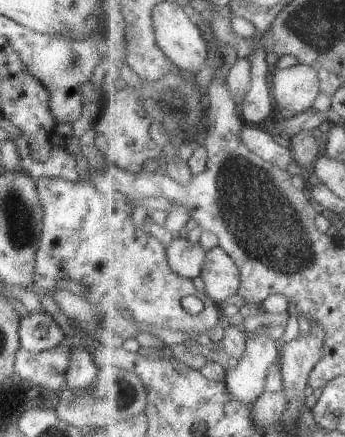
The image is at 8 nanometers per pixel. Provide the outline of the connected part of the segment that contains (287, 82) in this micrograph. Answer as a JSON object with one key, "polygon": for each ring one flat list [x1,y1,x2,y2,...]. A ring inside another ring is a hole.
{"polygon":[[299,64,289,69,276,69,275,76,271,77,272,93,280,113,298,115,312,109,318,97,322,94,322,79,313,66]]}

